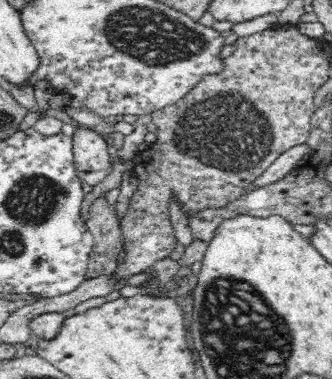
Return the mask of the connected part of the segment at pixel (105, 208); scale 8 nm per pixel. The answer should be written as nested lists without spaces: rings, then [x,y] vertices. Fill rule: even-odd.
[[[104,194],[90,205],[87,227],[95,240],[89,277],[112,275],[119,266],[117,257],[123,247],[123,237],[115,204],[109,204]]]

